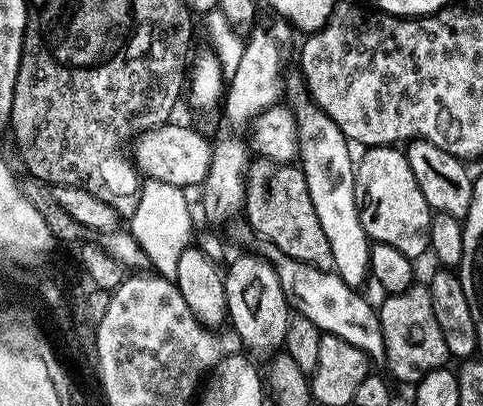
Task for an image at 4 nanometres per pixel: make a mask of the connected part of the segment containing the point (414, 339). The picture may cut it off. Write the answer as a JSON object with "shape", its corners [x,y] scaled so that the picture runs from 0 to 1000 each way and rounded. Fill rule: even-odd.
{"shape":[[[853,700],[836,722],[795,729],[793,754],[787,749],[781,761],[793,818],[791,887],[801,889],[799,916],[820,941],[863,943],[880,921],[919,906],[930,889],[917,818],[896,776],[890,714],[882,700],[867,700]]]}

